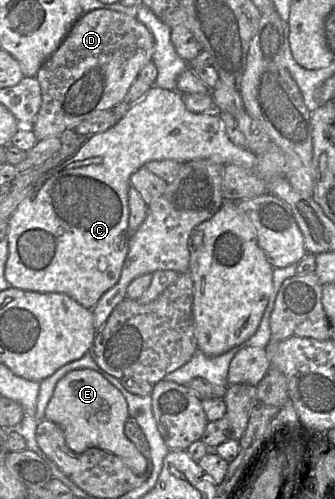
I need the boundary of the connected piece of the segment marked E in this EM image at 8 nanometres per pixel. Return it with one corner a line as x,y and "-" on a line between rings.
92,369
72,370
56,384
44,419
56,423
64,432
67,446
76,453
97,447
118,457
137,475
143,474
147,460
125,435
128,404
122,393

